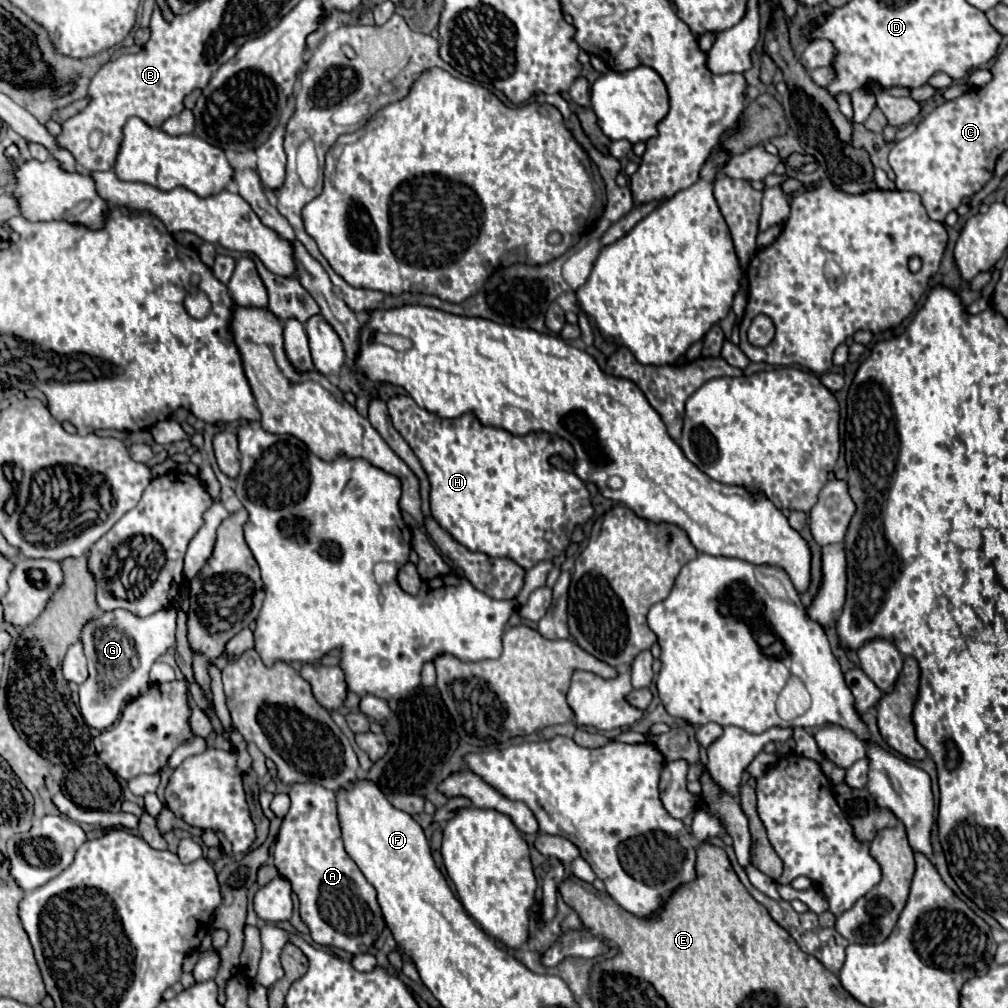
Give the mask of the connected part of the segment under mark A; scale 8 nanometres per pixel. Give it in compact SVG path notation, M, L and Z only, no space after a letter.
M294 783L290 787L290 811L286 813L278 839L276 839L276 869L278 873L290 881L294 893L300 901L300 917L310 929L310 937L318 945L338 947L352 955L364 953L384 931L382 909L376 901L374 887L364 879L358 865L346 853L344 843L340 839L340 825L336 819L336 799L334 791L318 785L318 783Z

